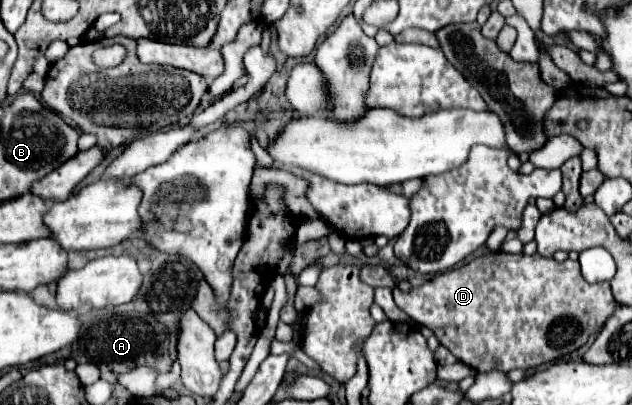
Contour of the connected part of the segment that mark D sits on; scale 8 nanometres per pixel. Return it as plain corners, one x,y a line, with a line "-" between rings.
504,251
476,257
410,293
394,289
394,301
410,319
432,329
452,355
480,373
550,365
580,349
616,309
610,283
586,283
578,261
558,263
538,253
528,257

